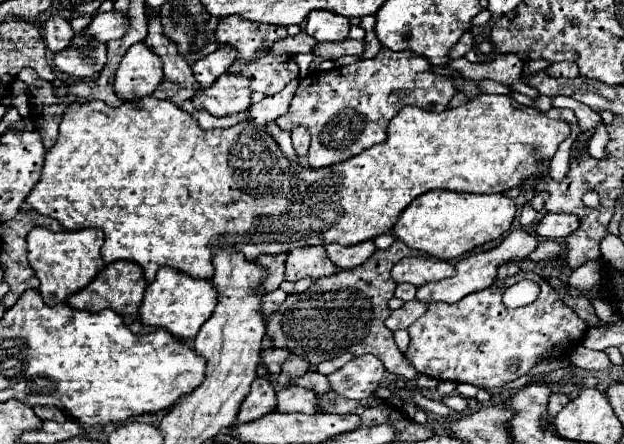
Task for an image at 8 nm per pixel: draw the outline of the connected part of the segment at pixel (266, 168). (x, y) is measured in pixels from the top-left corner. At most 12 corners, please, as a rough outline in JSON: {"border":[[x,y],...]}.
{"border":[[168,99],[70,103],[26,203],[148,283],[550,173],[570,123],[404,107],[322,169]]}

